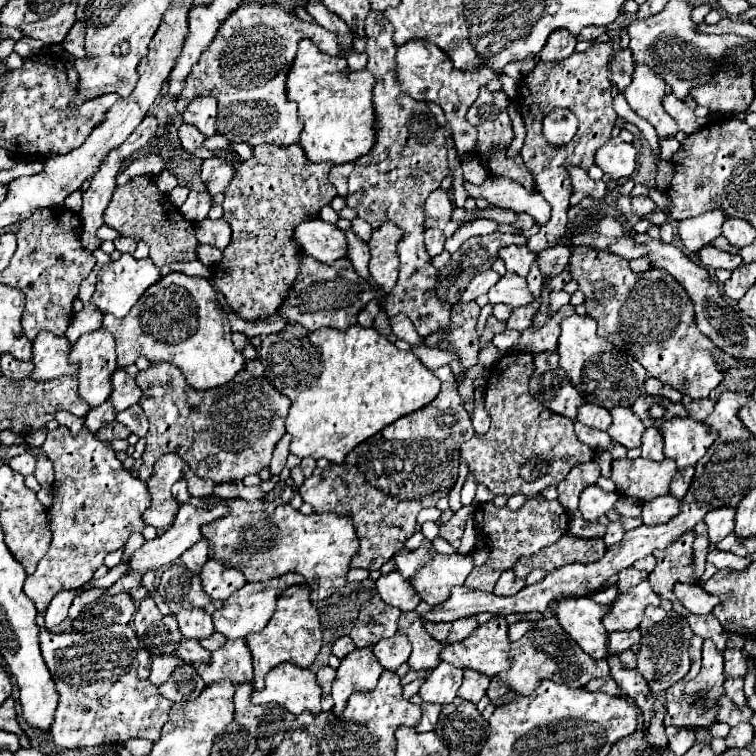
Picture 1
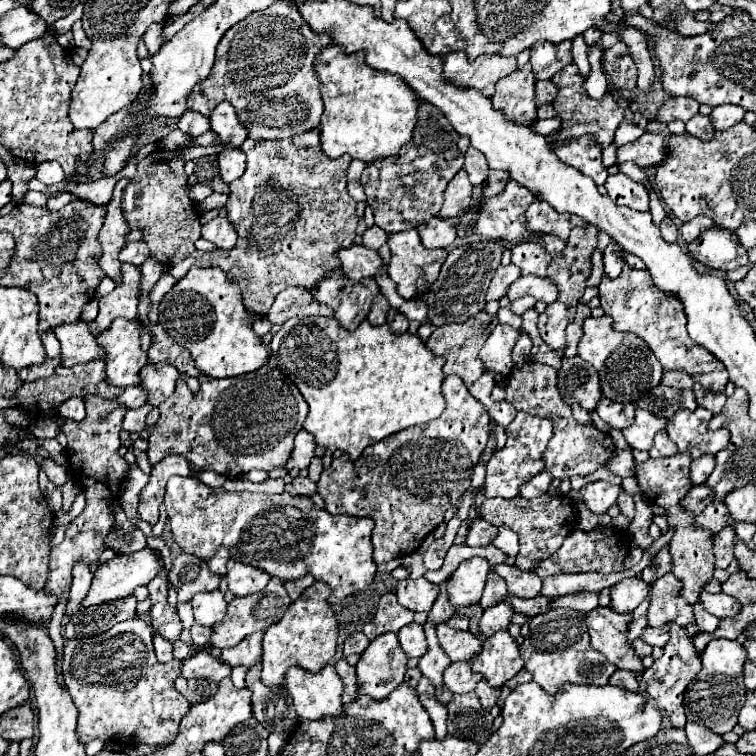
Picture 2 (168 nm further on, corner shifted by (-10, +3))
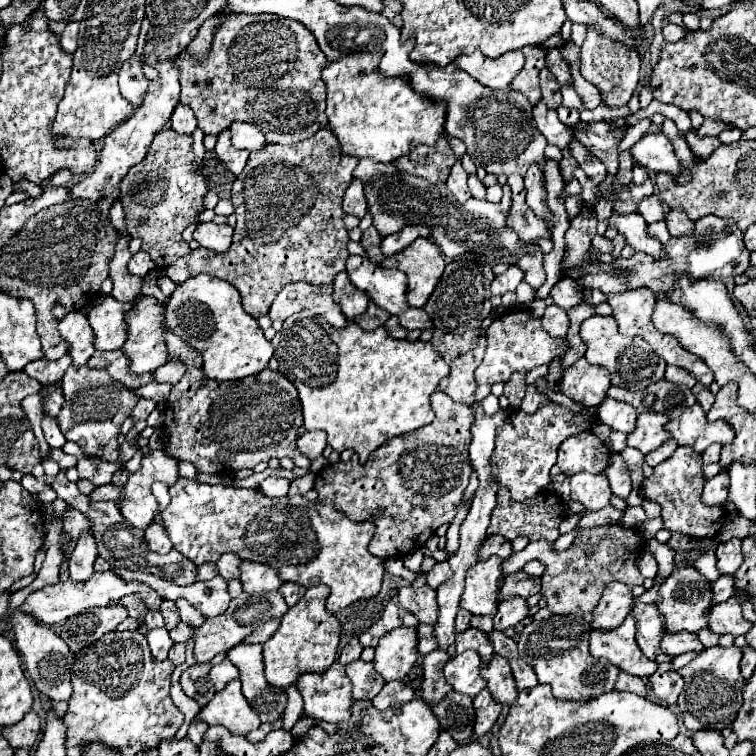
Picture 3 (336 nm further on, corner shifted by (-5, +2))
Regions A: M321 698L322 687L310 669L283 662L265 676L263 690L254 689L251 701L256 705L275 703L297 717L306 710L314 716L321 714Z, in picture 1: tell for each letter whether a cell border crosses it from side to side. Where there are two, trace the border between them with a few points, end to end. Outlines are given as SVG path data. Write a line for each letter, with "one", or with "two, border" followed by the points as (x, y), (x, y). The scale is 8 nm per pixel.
A: one

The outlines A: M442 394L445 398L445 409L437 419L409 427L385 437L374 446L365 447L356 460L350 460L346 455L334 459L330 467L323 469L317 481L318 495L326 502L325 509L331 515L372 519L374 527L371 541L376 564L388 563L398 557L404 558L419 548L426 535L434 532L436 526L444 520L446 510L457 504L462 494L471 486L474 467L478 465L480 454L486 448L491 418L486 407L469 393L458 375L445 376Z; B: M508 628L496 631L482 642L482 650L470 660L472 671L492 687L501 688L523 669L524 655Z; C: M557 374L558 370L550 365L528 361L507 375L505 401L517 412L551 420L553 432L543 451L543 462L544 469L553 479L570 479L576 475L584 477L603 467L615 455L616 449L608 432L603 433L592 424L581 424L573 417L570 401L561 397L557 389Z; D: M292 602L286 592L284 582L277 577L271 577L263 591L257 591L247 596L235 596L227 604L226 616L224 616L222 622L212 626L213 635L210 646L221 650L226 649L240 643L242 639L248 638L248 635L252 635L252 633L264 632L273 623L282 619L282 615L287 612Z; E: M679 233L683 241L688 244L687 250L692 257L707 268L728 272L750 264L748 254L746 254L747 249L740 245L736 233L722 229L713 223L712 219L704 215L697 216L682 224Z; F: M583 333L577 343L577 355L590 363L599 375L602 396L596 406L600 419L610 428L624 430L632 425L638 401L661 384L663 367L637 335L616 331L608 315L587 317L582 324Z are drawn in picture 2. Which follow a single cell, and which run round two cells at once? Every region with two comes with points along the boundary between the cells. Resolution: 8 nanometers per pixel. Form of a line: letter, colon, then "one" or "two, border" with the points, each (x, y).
A: one
B: one
C: one
D: one
E: two, border (717, 226), (706, 228), (688, 244)
F: two, border (603, 398), (606, 397), (619, 402), (630, 402), (635, 407)

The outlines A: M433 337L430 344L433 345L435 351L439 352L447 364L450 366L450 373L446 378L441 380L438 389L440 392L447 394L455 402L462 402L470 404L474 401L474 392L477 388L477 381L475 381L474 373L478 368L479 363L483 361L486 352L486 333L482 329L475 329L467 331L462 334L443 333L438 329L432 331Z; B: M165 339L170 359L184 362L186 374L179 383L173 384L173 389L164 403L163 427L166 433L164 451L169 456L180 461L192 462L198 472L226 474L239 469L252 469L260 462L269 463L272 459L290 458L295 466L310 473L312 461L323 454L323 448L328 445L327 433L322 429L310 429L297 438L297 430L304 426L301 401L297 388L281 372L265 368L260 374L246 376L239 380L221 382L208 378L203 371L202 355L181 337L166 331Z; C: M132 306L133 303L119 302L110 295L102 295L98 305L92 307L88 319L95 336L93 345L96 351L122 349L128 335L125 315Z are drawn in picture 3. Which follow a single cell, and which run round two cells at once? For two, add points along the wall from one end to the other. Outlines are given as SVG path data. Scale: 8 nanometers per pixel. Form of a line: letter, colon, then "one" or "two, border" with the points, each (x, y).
A: one
B: two, border (298, 439), (295, 443), (296, 448), (302, 455), (312, 460)
C: one

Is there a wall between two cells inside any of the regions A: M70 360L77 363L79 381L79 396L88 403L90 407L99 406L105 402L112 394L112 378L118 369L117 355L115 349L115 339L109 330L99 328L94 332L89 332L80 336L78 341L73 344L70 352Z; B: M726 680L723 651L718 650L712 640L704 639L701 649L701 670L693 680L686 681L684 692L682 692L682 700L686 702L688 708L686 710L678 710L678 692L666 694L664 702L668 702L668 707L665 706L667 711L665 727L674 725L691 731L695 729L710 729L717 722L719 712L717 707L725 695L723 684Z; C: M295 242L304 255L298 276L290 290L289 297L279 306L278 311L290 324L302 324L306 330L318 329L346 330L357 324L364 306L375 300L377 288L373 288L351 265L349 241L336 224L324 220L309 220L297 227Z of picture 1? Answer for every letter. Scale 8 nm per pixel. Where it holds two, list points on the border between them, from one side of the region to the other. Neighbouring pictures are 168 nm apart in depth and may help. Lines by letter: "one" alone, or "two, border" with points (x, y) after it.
A: one
B: one
C: two, border (304, 254), (311, 255), (327, 265), (334, 264), (338, 260), (347, 257)

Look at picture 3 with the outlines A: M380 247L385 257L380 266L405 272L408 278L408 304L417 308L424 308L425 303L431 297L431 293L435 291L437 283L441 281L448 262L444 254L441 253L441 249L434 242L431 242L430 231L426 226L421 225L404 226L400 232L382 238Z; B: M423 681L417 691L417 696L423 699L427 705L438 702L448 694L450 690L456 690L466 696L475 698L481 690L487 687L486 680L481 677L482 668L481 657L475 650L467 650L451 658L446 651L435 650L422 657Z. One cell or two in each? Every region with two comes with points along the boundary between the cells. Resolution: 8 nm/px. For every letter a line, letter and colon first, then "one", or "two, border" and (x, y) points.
A: two, border (429, 239), (427, 237), (417, 237), (400, 251), (385, 257)
B: two, border (451, 658), (443, 666), (442, 673), (452, 688)

